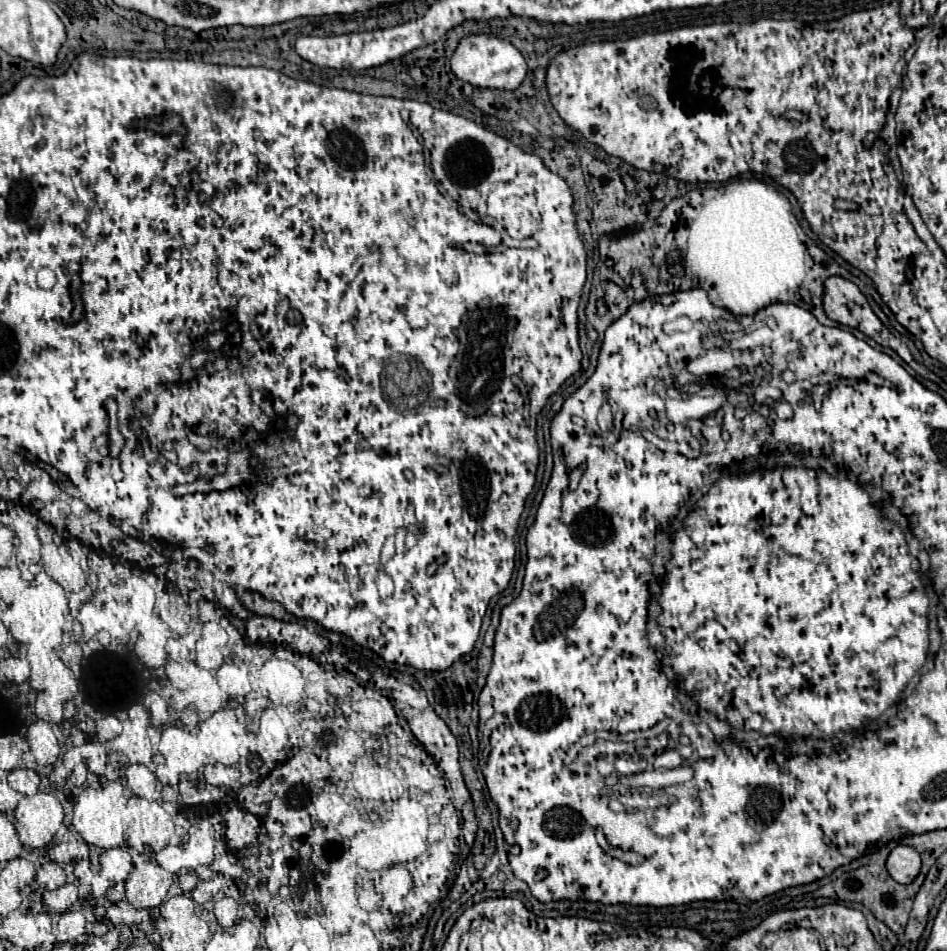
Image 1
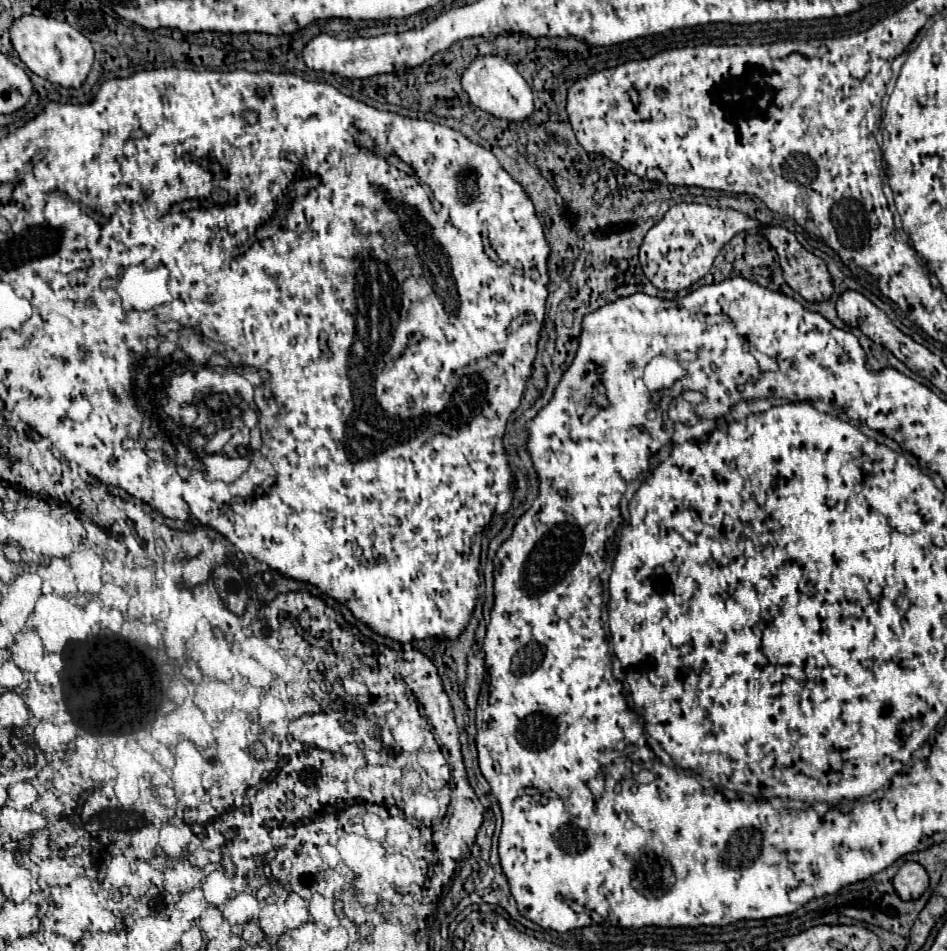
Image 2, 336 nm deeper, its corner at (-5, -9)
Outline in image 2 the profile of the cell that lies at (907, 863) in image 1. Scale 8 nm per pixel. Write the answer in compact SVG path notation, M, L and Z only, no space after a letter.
M906 861L898 869L898 873L894 877L894 889L904 901L918 899L928 889L928 873L926 873L926 869L920 863Z

